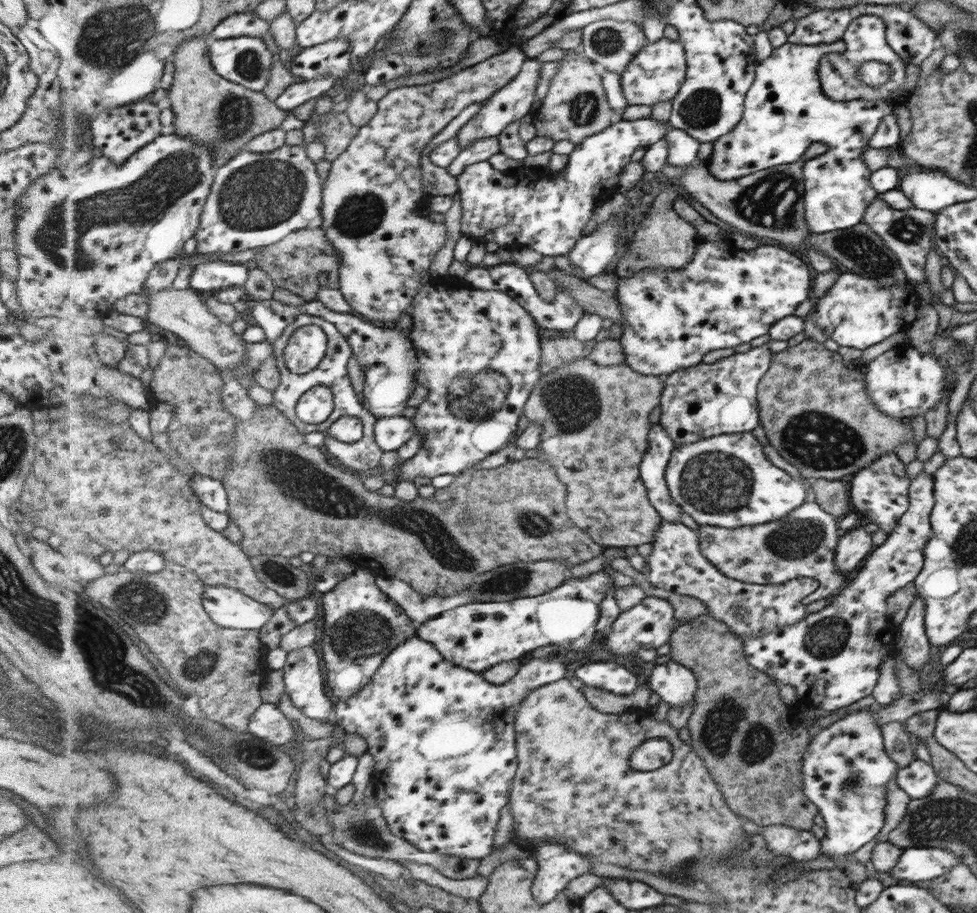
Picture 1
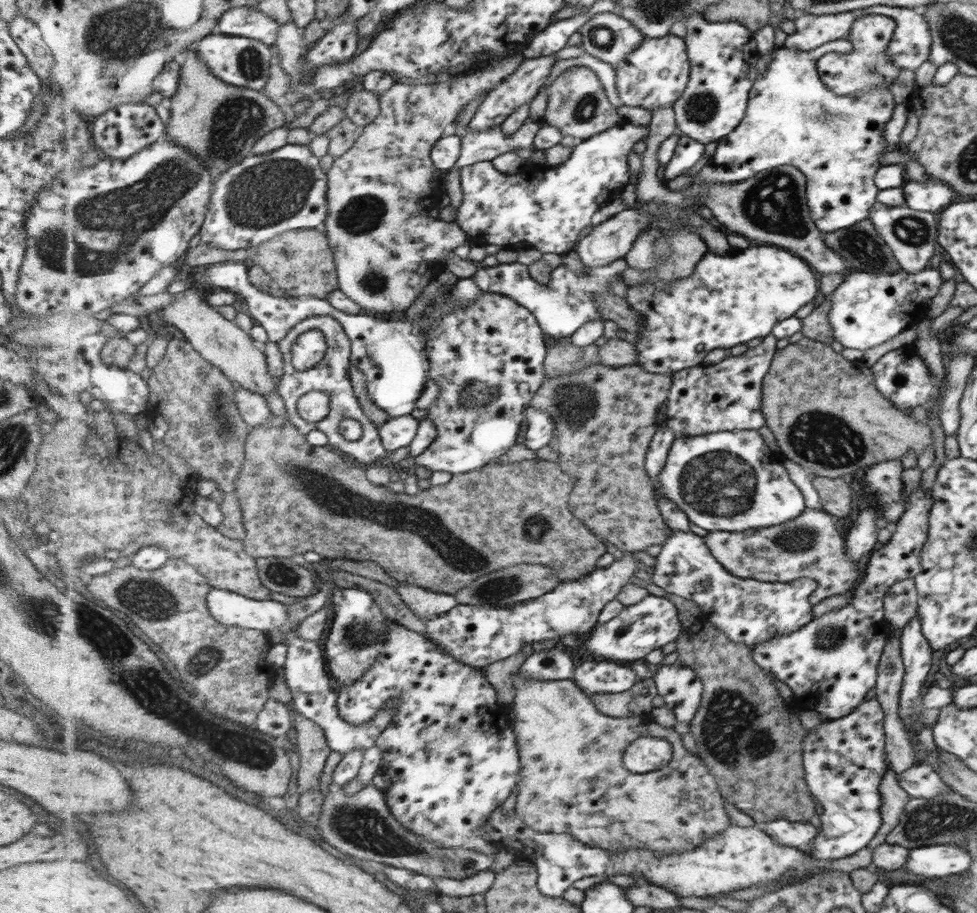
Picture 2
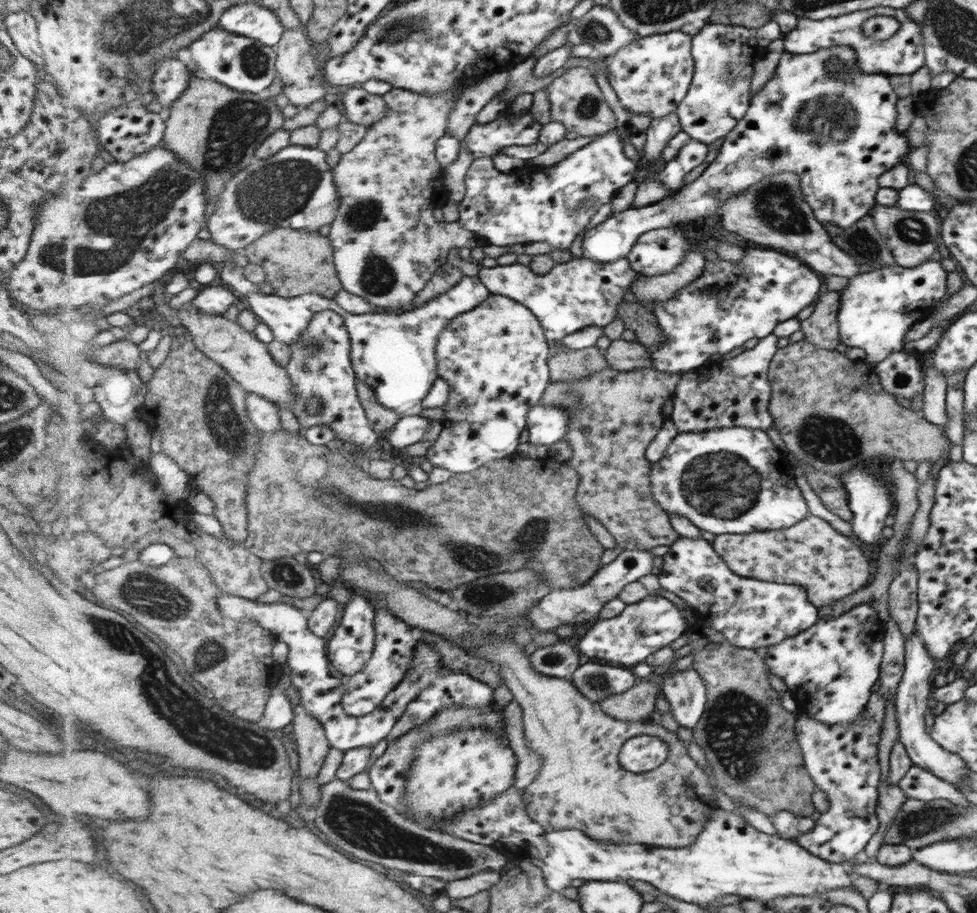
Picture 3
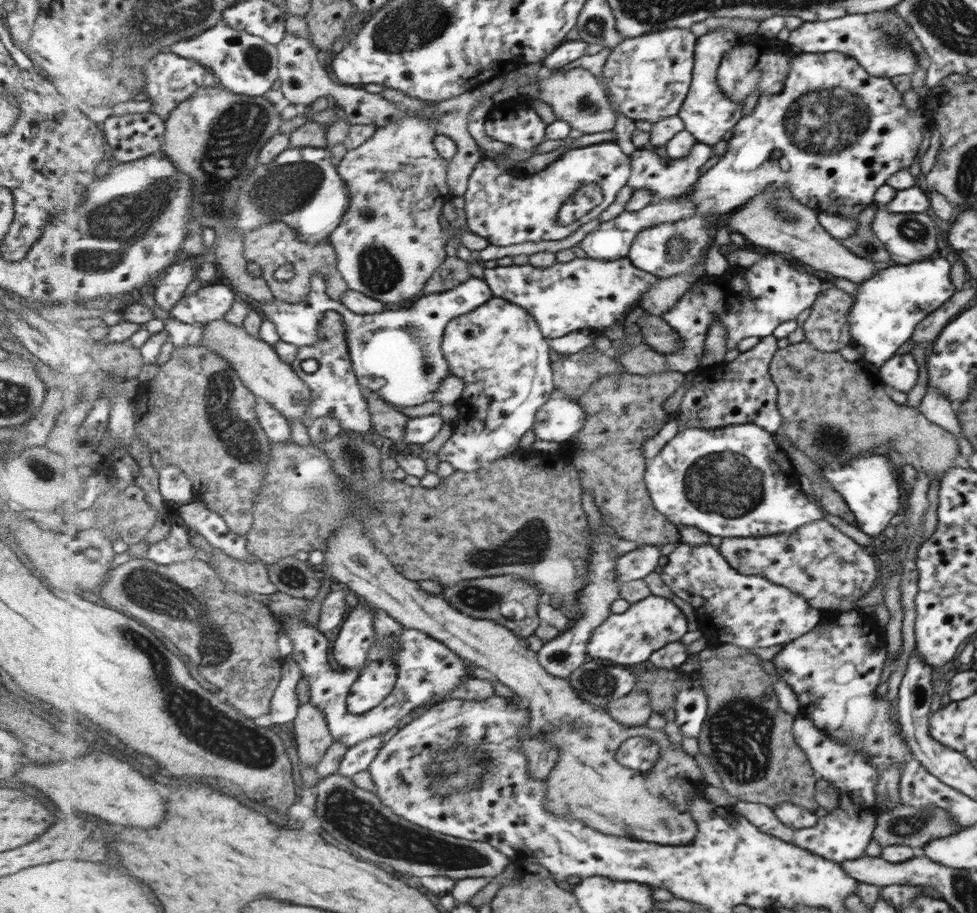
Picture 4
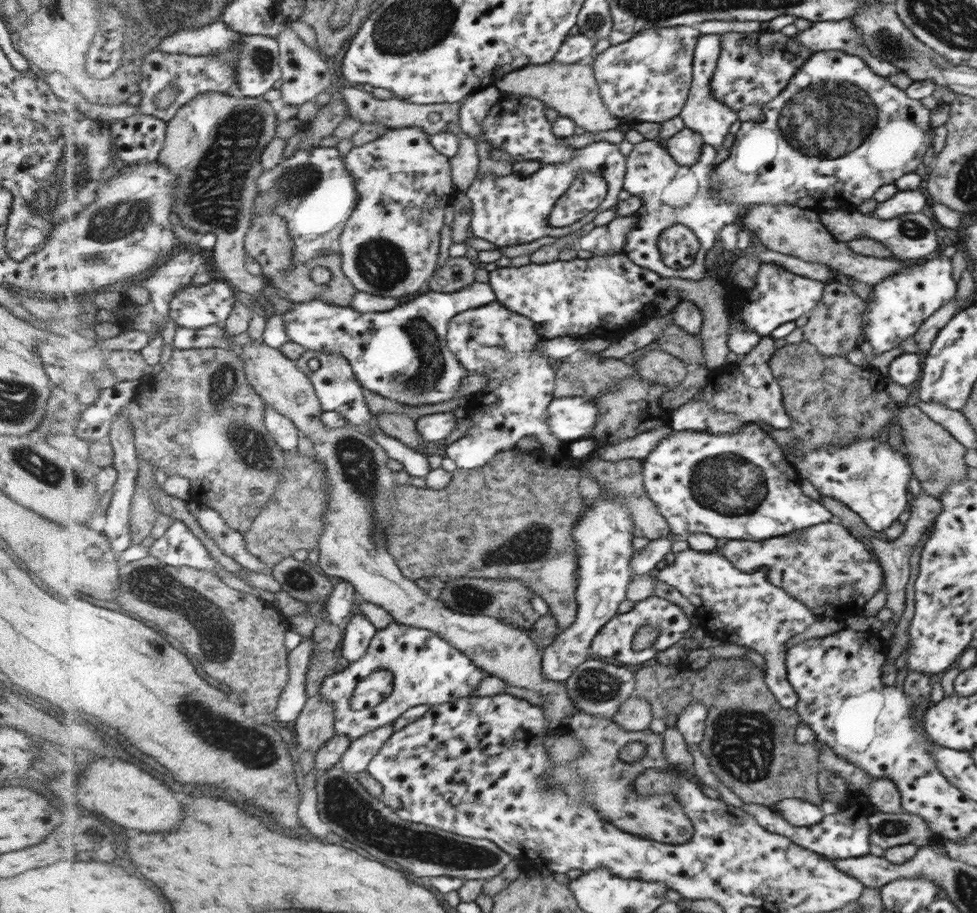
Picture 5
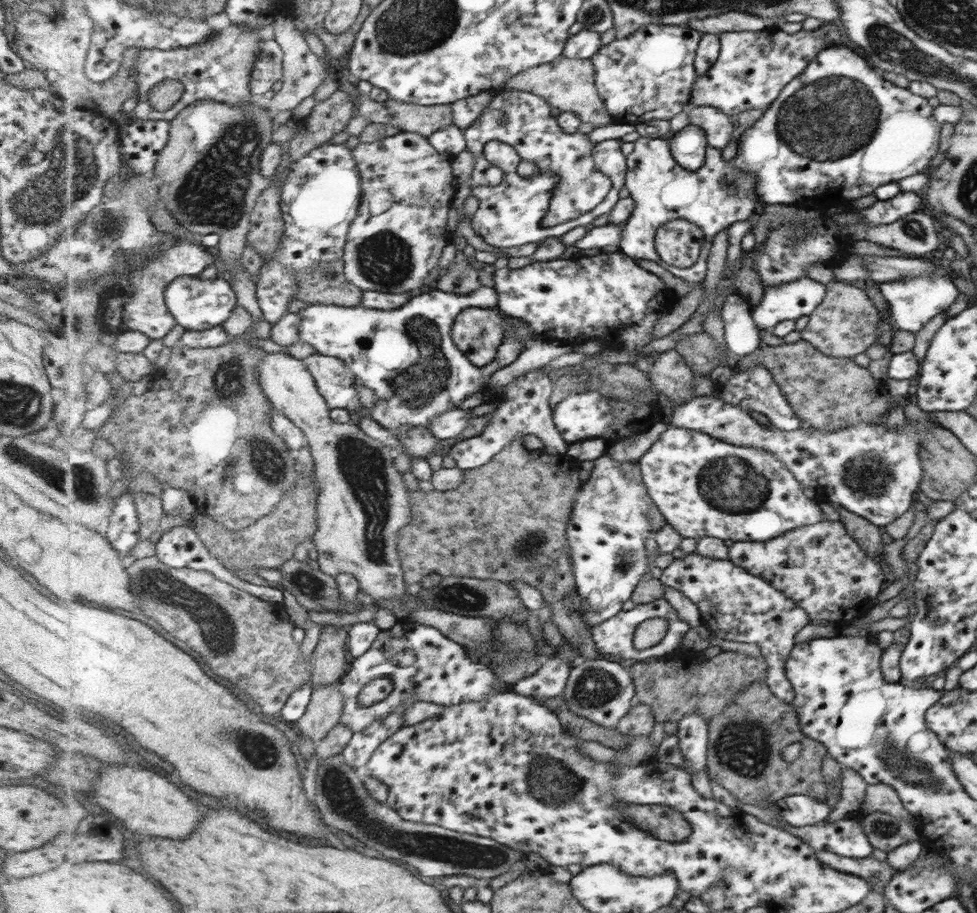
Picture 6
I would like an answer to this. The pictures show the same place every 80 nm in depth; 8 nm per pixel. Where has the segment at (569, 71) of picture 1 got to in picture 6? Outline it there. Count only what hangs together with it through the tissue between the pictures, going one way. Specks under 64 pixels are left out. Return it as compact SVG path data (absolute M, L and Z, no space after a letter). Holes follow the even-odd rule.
M561 57L550 64L530 68L515 75L504 86L504 90L522 90L533 92L544 97L553 108L561 112L574 112L582 122L591 122L594 128L609 126L613 123L612 113L608 111L604 100L600 97L596 85L596 69L589 59L567 59Z

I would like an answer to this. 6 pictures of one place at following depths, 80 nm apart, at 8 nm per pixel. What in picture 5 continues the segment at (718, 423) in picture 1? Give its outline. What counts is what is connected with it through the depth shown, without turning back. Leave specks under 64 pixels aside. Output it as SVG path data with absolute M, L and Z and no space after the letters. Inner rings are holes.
M770 335L761 337L746 355L740 356L734 363L710 370L707 380L708 390L697 393L693 400L711 403L717 412L731 412L731 415L739 417L743 423L764 422L773 430L790 429L793 424L792 416L787 416L783 412L778 382L773 382L775 376L771 376L767 368L767 360L773 354L773 350L775 348Z

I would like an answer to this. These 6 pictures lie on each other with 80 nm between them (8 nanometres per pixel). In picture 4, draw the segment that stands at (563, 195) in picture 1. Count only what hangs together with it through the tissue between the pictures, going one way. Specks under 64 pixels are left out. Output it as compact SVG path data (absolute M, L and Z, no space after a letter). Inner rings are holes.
M607 141L584 147L571 148L559 160L529 178L515 178L505 174L505 168L496 162L494 156L484 155L472 172L468 191L464 194L468 231L489 240L497 246L511 246L539 240L565 240L583 224L601 216L617 198L619 190L629 182L632 173L632 158L623 154L616 141ZM597 183L605 192L605 200L588 215L575 223L563 225L560 222L561 207L575 196L586 184Z

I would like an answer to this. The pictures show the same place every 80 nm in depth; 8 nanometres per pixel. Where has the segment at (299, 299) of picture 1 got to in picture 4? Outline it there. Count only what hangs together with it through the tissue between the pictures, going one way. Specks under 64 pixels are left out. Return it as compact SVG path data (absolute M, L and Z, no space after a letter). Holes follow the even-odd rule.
M281 220L267 222L256 228L251 233L247 233L244 238L244 255L250 262L255 262L262 266L263 277L268 281L270 288L279 301L296 303L302 301L311 292L311 277L325 276L321 278L326 284L326 293L333 300L342 302L342 296L350 289L348 282L338 269L338 258L334 246L329 241L310 243L302 241L298 234L286 223ZM285 264L291 264L294 270L294 277L281 281L275 278L275 272L283 268Z

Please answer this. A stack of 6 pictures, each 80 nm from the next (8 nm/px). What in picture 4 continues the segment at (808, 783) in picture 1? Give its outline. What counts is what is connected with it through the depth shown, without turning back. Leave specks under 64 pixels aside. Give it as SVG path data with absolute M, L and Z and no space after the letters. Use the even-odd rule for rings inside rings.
M799 716L793 723L793 736L796 736L796 743L808 755L813 772L817 773L818 778L830 782L837 788L837 806L817 818L813 826L799 830L787 828L778 822L774 811L763 804L736 800L732 806L733 809L756 825L761 832L808 849L809 852L816 853L825 860L841 863L844 860L859 858L871 840L871 832L876 826L876 782L880 770L869 763L867 754L857 752L853 747L840 745L836 742L836 738L828 737L803 716Z

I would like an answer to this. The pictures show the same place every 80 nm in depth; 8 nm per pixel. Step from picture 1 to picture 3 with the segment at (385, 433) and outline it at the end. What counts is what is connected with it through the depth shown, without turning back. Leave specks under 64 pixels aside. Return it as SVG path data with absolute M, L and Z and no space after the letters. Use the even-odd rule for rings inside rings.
M415 413L405 415L397 422L393 432L388 434L388 438L383 438L386 450L390 452L423 441L422 438L431 428L431 422Z

